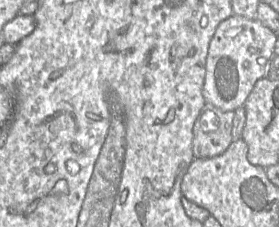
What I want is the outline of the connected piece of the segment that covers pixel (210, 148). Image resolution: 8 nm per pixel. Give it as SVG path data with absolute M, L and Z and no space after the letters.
M206 102L193 126L194 158L212 158L224 153L233 141L234 111L224 111Z

